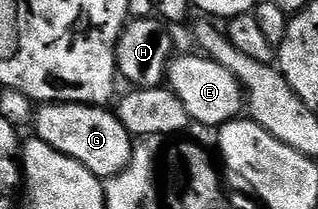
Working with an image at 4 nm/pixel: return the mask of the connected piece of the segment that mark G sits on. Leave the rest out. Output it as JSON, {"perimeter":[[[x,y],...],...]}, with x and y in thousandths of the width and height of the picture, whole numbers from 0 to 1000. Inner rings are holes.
{"perimeter":[[[145,488],[110,512],[110,603],[110,656],[157,689],[157,708],[220,746],[220,766],[245,766],[245,785],[318,861],[384,828],[415,780],[418,646],[349,522],[274,507],[255,488]]]}

